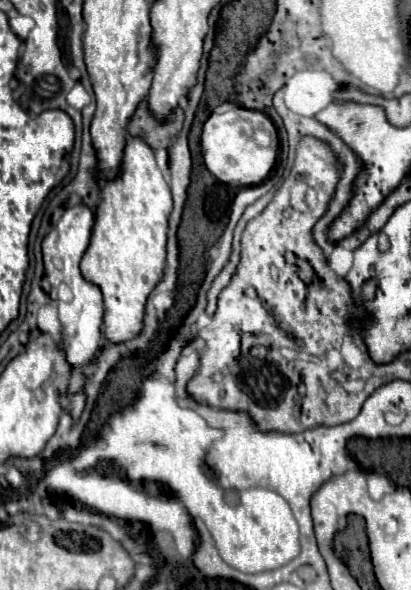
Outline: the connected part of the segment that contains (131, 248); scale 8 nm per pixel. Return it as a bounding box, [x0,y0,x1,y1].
[80,136,170,344]

